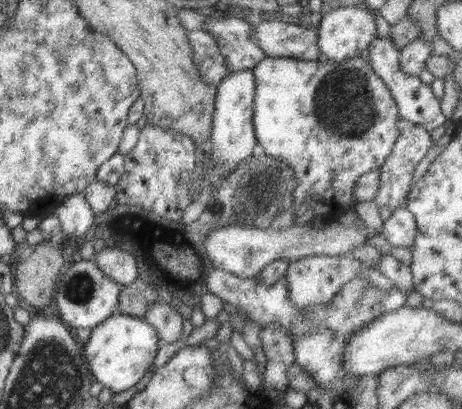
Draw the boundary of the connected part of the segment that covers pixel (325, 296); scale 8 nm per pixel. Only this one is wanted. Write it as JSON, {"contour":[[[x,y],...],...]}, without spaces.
{"contour":[[[349,252],[336,256],[307,256],[293,260],[286,269],[289,298],[297,310],[312,308],[315,304],[326,304],[336,296],[342,286],[366,268],[370,266],[365,266],[359,258],[353,258]]]}

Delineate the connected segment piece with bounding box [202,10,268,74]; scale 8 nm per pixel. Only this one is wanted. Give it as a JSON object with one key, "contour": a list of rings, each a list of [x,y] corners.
{"contour":[[[222,10],[214,11],[203,24],[202,30],[209,32],[220,45],[220,53],[226,59],[230,74],[252,69],[268,55],[256,45],[253,28],[243,18],[222,16]]]}

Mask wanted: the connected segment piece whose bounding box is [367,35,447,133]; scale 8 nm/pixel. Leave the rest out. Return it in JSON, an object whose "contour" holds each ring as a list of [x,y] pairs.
{"contour":[[[376,35],[372,44],[368,45],[368,63],[372,64],[372,71],[388,86],[391,95],[399,109],[400,118],[416,124],[429,133],[434,128],[442,127],[446,122],[446,116],[442,113],[441,102],[432,93],[431,86],[423,84],[419,77],[406,75],[400,69],[400,51],[389,37]]]}

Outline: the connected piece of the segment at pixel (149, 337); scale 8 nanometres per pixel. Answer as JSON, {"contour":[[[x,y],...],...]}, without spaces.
{"contour":[[[116,312],[92,329],[89,340],[82,344],[82,349],[95,380],[103,388],[117,393],[133,388],[142,377],[146,377],[145,374],[156,358],[159,344],[159,334],[143,317]]]}

